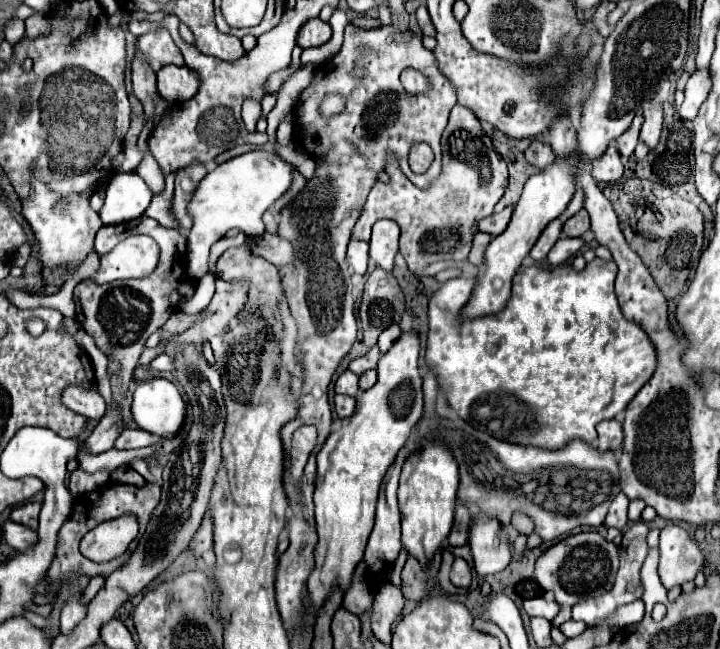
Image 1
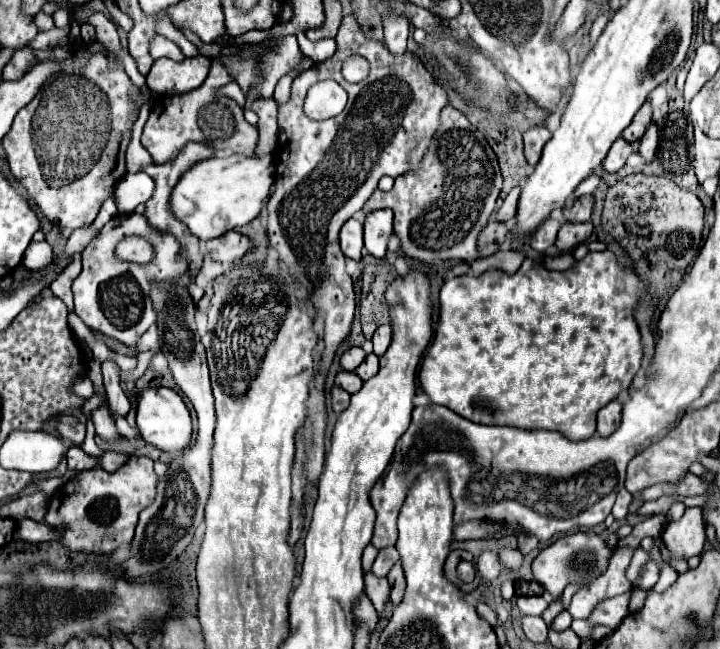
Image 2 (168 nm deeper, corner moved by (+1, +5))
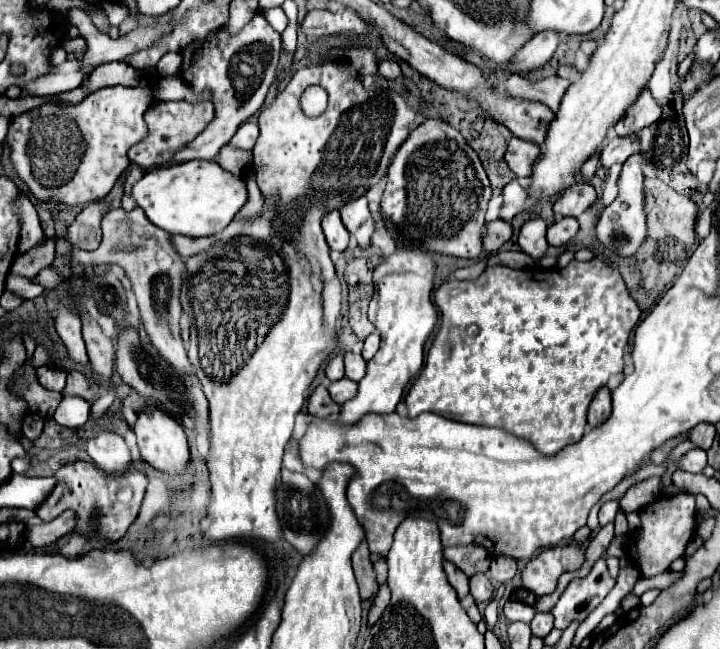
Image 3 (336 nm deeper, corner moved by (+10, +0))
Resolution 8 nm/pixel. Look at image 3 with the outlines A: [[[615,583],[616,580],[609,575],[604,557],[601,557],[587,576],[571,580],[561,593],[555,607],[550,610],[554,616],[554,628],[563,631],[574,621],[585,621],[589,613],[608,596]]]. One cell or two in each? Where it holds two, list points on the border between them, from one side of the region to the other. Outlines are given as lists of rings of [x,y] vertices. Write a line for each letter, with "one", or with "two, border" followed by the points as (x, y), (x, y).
A: one

